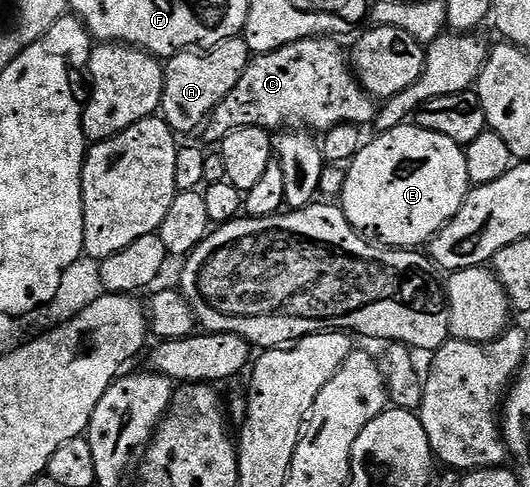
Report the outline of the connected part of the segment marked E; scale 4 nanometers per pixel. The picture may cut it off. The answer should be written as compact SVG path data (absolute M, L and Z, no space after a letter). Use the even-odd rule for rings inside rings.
M406 123L386 133L377 133L374 141L366 140L348 162L345 182L339 198L341 209L351 227L367 240L394 249L416 250L428 246L434 235L463 207L470 191L467 159L462 146L447 135L427 131L415 123Z

